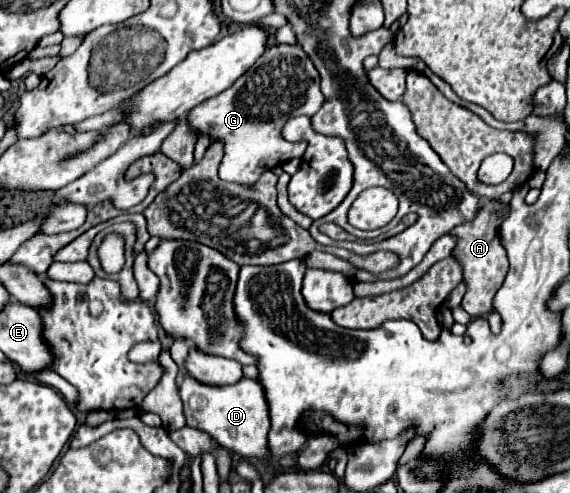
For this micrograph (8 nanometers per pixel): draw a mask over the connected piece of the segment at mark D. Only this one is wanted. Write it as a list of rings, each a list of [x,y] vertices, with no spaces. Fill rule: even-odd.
[[[180,373],[180,387],[178,389],[180,389],[182,403],[184,403],[188,427],[194,427],[194,429],[208,433],[222,447],[226,447],[242,457],[264,459],[268,455],[266,435],[270,429],[270,419],[268,419],[264,391],[256,379],[242,377],[234,385],[214,387],[214,385],[204,385],[186,373]]]

